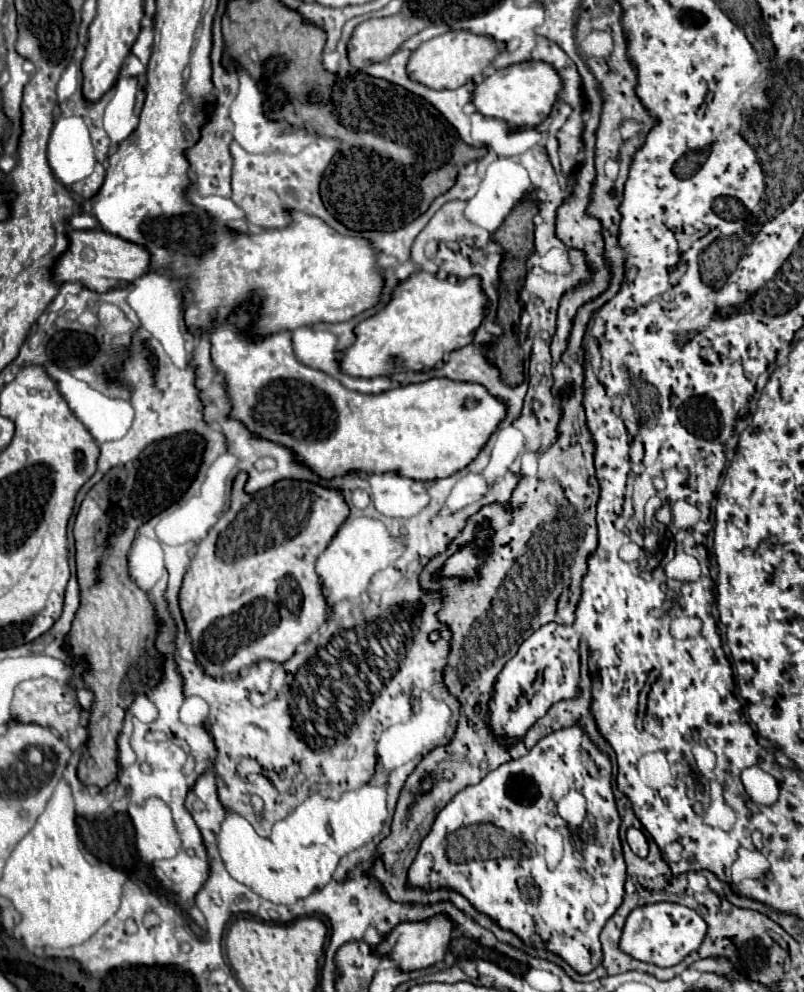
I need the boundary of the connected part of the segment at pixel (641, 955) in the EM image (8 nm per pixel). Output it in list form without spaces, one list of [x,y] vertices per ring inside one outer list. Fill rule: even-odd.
[[[659,902],[651,906],[639,906],[627,916],[627,926],[623,928],[621,936],[621,950],[643,962],[651,962],[657,966],[673,966],[679,964],[689,952],[699,948],[705,930],[705,920],[695,910],[683,904]]]

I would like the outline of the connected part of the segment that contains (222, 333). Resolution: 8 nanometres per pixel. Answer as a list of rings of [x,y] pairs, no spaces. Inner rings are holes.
[[[249,298],[211,332],[211,358],[219,372],[225,374],[231,392],[233,416],[251,432],[279,444],[295,448],[295,456],[303,460],[321,478],[341,476],[351,470],[365,472],[399,472],[415,480],[447,478],[471,464],[483,450],[491,434],[505,420],[507,406],[491,396],[487,388],[473,382],[457,382],[449,378],[433,378],[421,384],[399,386],[383,396],[365,396],[351,392],[325,372],[301,364],[291,346],[291,332],[275,332],[269,336],[253,336],[249,332],[259,312],[259,300]]]

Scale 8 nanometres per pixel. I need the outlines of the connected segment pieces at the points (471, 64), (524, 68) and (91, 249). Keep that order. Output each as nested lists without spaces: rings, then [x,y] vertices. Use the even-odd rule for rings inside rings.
[[[451,30],[447,34],[441,34],[433,40],[423,42],[411,54],[407,70],[411,72],[411,76],[415,76],[415,80],[419,80],[421,84],[427,84],[429,88],[435,88],[435,90],[459,88],[483,76],[483,70],[491,66],[491,62],[499,52],[501,52],[501,44],[491,36],[473,34],[469,30]]]
[[[529,60],[529,62],[521,62],[509,68],[497,70],[495,74],[477,82],[473,104],[477,112],[481,112],[483,116],[507,120],[513,130],[533,128],[549,116],[561,90],[563,90],[563,80],[551,64]]]
[[[71,230],[69,232],[69,250],[57,260],[53,268],[55,282],[81,282],[85,288],[95,292],[109,292],[117,286],[127,286],[151,268],[151,252],[135,242],[129,242],[121,236],[115,236],[105,230]]]

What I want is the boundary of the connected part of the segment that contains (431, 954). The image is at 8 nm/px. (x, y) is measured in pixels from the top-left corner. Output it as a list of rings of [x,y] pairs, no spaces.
[[[435,914],[421,922],[403,922],[393,932],[387,934],[387,944],[379,944],[377,950],[393,958],[399,964],[399,968],[407,972],[427,968],[445,960],[445,954],[449,952],[451,946],[453,930],[455,930],[455,922],[447,914]]]

